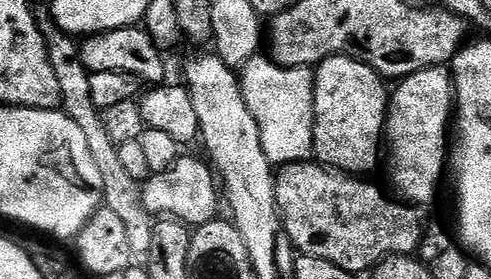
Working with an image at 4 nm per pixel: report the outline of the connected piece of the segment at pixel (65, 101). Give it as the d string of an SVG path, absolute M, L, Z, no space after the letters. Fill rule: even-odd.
M49 16L38 19L39 31L47 41L47 55L49 64L53 64L53 73L57 76L57 88L61 90L61 109L64 114L81 128L85 135L85 144L89 148L93 161L97 164L97 172L101 176L103 189L102 205L112 210L121 219L125 228L126 239L129 240L129 252L136 263L146 263L149 256L149 244L153 244L153 218L146 206L143 205L143 196L140 183L137 183L125 172L121 165L118 145L105 132L103 115L93 104L93 95L89 89L89 80L92 74L81 64L79 55L80 43L72 35L55 26L55 21Z

